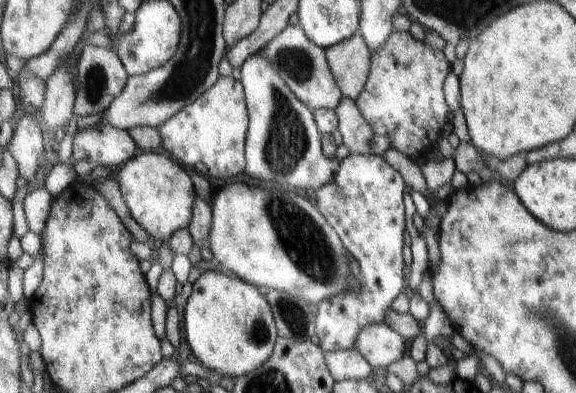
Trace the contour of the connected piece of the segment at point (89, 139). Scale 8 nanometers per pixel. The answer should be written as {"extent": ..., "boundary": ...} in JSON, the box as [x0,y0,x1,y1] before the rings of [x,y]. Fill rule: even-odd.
{"extent":[72,124,139,168],"boundary":[[[111,124],[77,128],[72,143],[72,163],[85,158],[93,166],[108,168],[126,164],[139,148],[127,130]]]}

